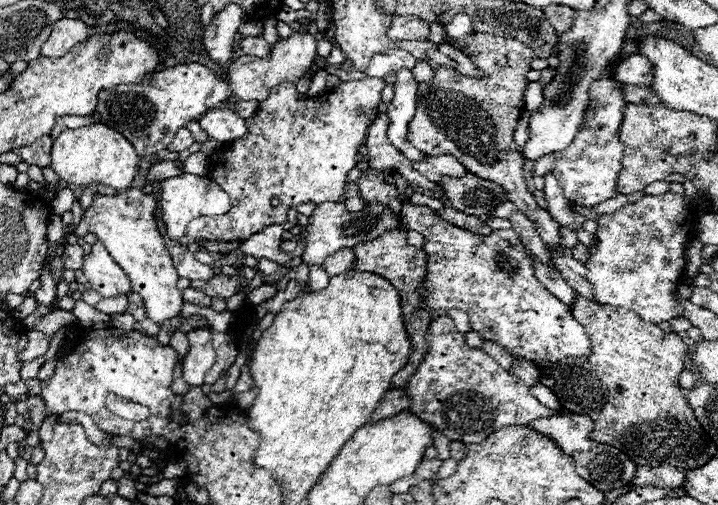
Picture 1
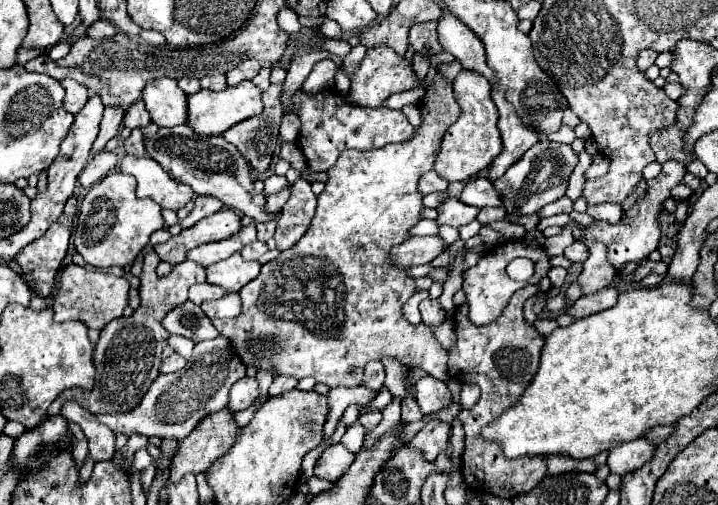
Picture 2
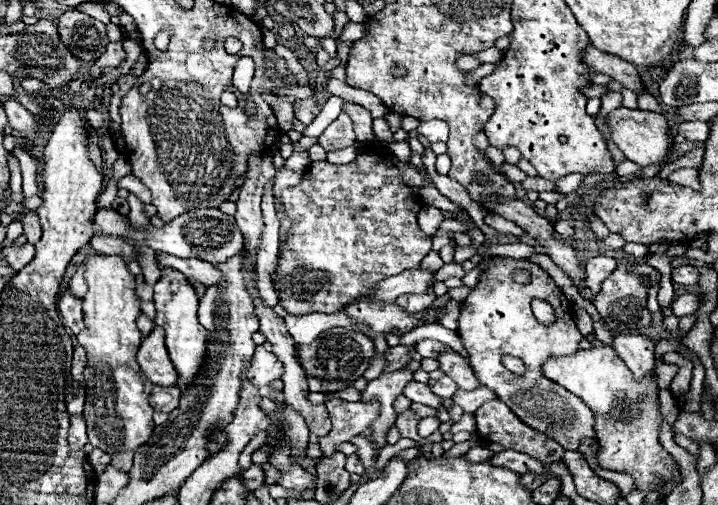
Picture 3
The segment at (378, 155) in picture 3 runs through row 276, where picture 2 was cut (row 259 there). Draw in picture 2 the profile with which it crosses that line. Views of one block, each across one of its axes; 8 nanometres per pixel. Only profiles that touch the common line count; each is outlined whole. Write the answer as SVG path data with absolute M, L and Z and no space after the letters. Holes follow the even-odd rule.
M376 46L376 48L370 48L366 52L366 56L362 58L360 66L356 68L354 76L350 78L350 94L352 98L360 104L362 107L376 108L383 104L384 100L390 95L398 92L414 90L414 88L424 88L426 94L424 98L420 100L420 114L422 114L422 124L416 128L416 134L414 138L406 140L406 142L398 142L398 144L386 144L384 148L378 148L378 150L344 150L338 158L338 162L326 172L328 174L328 182L326 182L326 188L324 192L318 196L318 208L316 208L316 214L312 218L312 224L310 224L310 230L306 230L306 234L288 250L280 252L280 256L268 264L262 266L260 274L250 282L246 284L242 290L240 290L240 298L242 298L242 314L238 318L232 318L232 320L214 320L214 326L218 328L218 332L226 338L230 338L232 346L236 348L236 352L240 354L242 362L246 366L256 366L258 370L270 370L274 374L286 374L286 376L296 376L296 378L304 378L304 376L312 376L316 382L322 382L322 384L328 384L330 388L336 388L336 386L360 386L362 384L362 372L364 372L364 366L366 362L370 360L380 360L382 356L394 356L398 358L402 364L406 366L412 366L412 368L422 368L424 372L428 372L430 376L438 378L438 380L450 380L450 374L448 374L448 368L446 368L446 350L440 346L440 342L434 338L430 326L426 326L424 322L420 324L410 324L404 316L402 316L402 306L404 302L416 292L416 286L414 286L414 278L410 278L406 272L406 268L396 268L390 260L388 260L388 252L392 246L396 244L402 244L404 240L408 240L408 230L420 220L420 212L424 210L422 206L422 194L418 192L418 178L422 174L426 174L428 170L436 170L436 174L440 174L440 178L446 178L448 182L454 182L454 180L468 180L472 174L478 174L480 170L488 168L490 162L500 154L500 148L502 148L502 140L500 140L500 132L496 128L496 120L498 120L498 110L496 110L496 104L490 96L490 82L478 74L478 72L472 72L472 70L462 70L454 82L450 82L448 78L444 78L440 72L436 72L436 78L432 82L428 82L426 78L418 80L414 70L412 70L412 62L408 62L404 56L400 54L394 54L394 50L390 50L390 46Z

